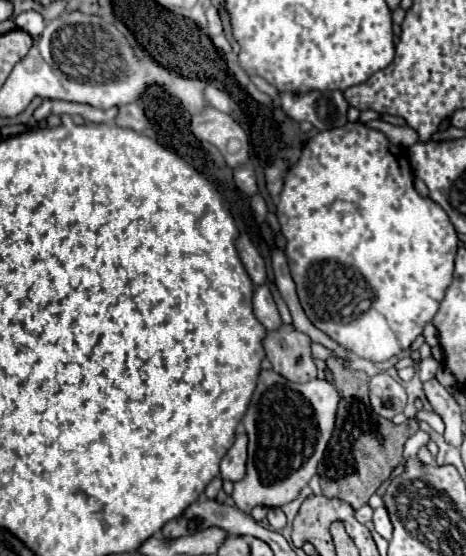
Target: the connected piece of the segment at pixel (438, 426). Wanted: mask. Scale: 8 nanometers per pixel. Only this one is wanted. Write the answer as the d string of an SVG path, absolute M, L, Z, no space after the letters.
M423 410L419 411L416 415L416 420L421 420L427 422L432 429L438 433L443 433L445 430L444 423L442 422L441 417L435 412L425 412Z

